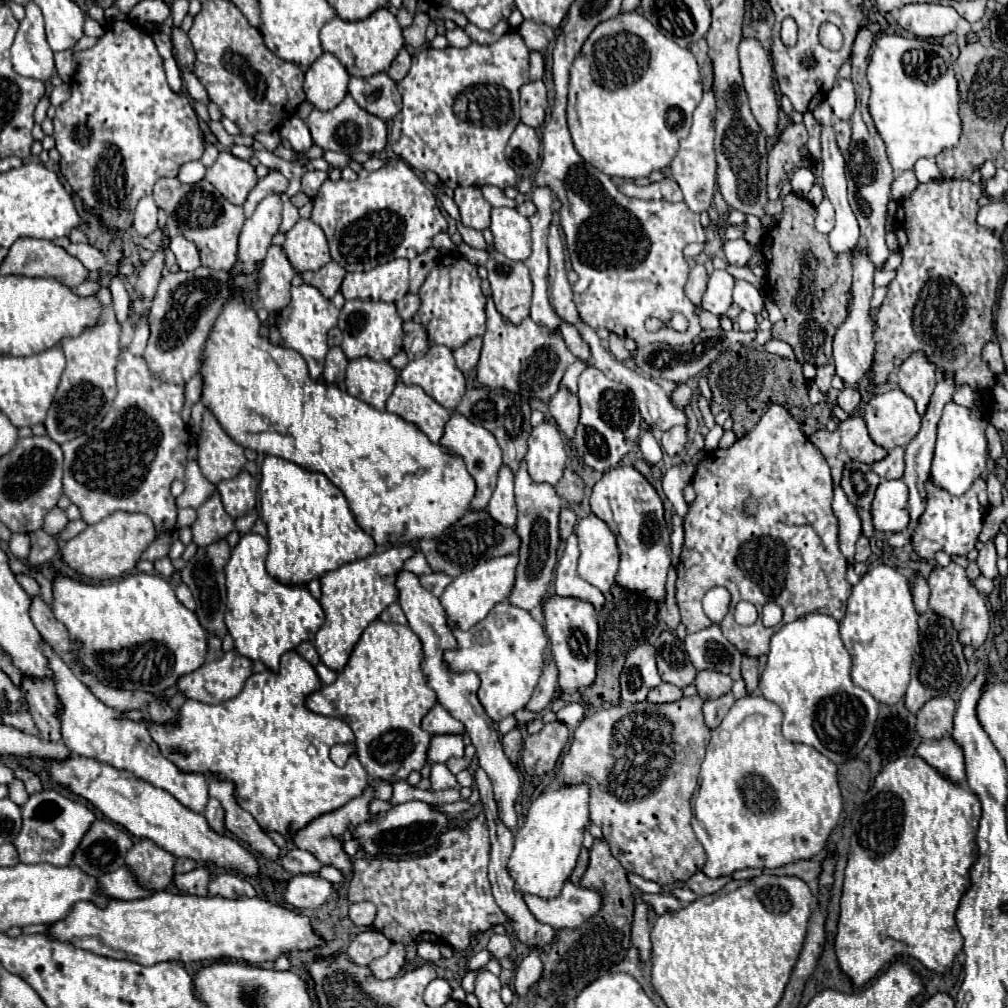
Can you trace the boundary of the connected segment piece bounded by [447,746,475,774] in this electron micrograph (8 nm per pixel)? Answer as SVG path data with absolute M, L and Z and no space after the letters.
M467 746L467 754L465 754L465 758L449 758L449 762L447 762L447 768L449 768L453 774L459 774L461 770L469 768L473 754L475 754L473 746Z

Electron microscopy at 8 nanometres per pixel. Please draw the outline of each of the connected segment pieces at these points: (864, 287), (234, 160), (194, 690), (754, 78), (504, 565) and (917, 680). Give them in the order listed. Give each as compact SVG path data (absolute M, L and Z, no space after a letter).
M857 250L853 252L855 260L853 260L853 298L849 304L849 312L847 318L837 326L835 336L833 336L833 364L837 368L837 376L845 382L845 384L857 384L873 366L873 356L875 356L875 340L873 340L873 320L871 320L871 296L873 296L873 266L869 266L869 262L865 262L865 254L857 254Z
M227 150L219 152L219 158L213 166L207 168L205 178L225 196L229 202L243 206L247 200L247 194L253 190L257 184L257 174L255 168L237 156L233 156Z
M233 648L225 652L223 658L209 660L193 674L179 678L177 690L199 702L221 704L229 698L235 698L243 690L251 670L253 662Z
M743 38L739 44L739 62L745 92L755 120L767 136L777 136L777 96L773 90L773 66L769 52L755 38Z
M515 554L491 558L489 562L477 564L473 570L467 570L465 574L459 574L457 578L453 578L453 582L445 588L445 592L441 596L441 606L445 608L447 618L463 630L469 630L471 626L481 622L495 604L509 598L511 588L515 584L517 562L519 562L519 558Z
M927 610L919 614L919 638L921 638L921 654L913 656L911 668L911 682L905 694L905 706L909 712L917 714L917 710L935 696L947 694L947 690L959 690L963 676L967 674L967 660L963 656L963 646L957 640L957 630L953 628L951 620L945 616Z

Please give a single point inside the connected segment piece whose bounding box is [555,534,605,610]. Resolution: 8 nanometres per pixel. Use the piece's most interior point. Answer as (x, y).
(567, 582)

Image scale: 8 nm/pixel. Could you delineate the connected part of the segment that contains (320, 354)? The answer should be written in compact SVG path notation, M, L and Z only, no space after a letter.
M301 284L301 286L293 286L291 288L291 302L289 306L285 306L275 322L277 322L277 330L283 338L283 346L285 348L291 348L291 350L297 350L307 366L309 366L309 376L313 380L317 380L323 372L323 364L325 364L325 354L329 350L327 346L327 330L331 330L333 326L337 326L337 316L339 316L339 310L333 306L331 300L327 300L315 286L309 286L309 284Z

